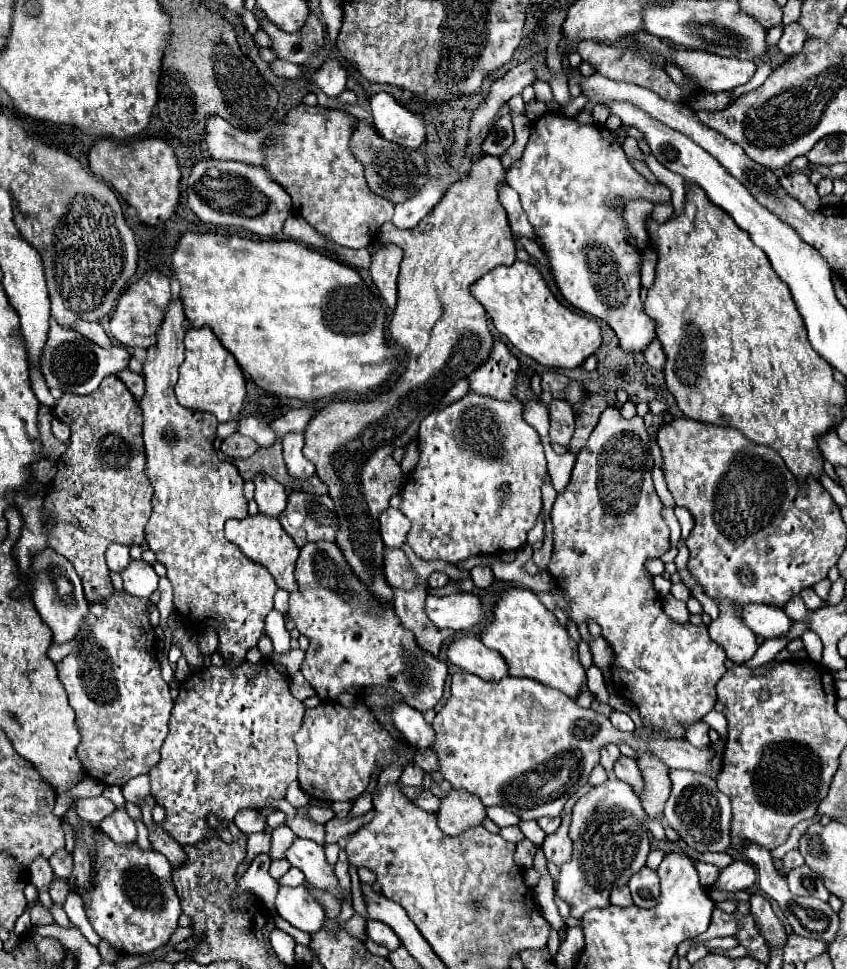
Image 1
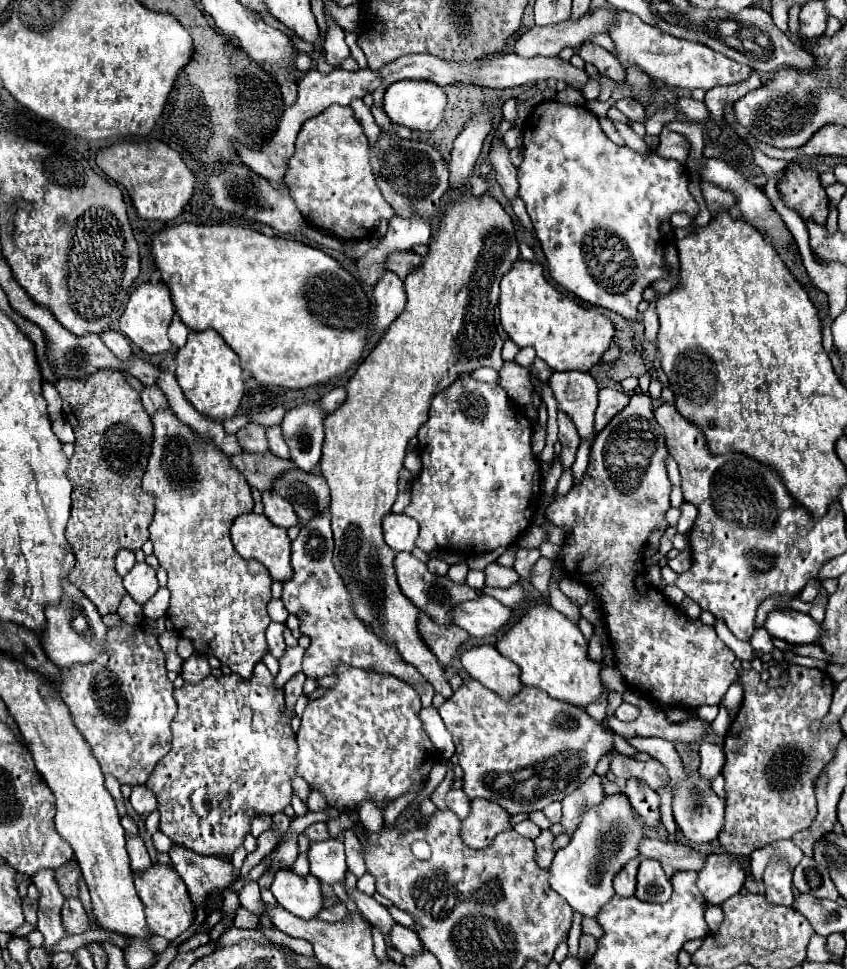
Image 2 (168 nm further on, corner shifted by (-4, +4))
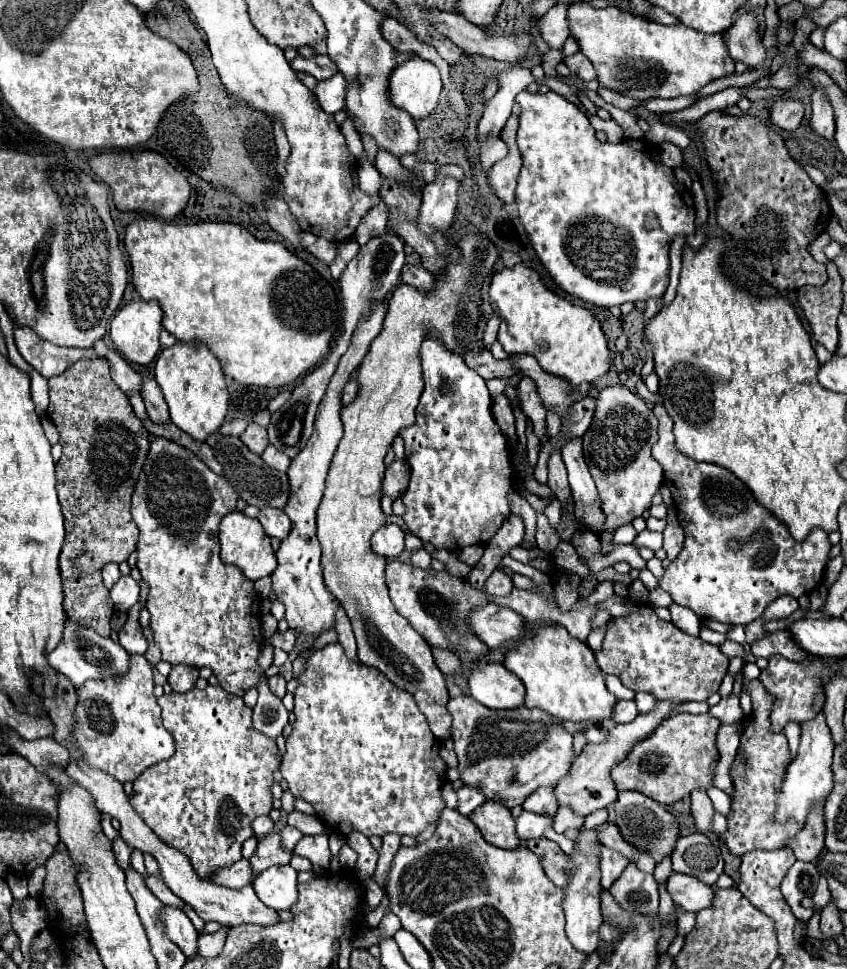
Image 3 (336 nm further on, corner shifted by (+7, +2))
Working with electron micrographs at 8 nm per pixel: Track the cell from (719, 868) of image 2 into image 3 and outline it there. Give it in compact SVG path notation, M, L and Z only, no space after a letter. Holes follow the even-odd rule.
M672 874L666 882L666 890L672 896L674 904L680 906L686 912L698 912L706 906L710 906L714 898L714 888L700 882L694 876L688 874Z

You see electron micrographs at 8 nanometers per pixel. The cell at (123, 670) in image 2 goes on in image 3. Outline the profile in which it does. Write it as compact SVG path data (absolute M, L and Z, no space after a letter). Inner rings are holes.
M130 656L130 672L126 676L116 676L116 678L102 678L102 680L88 680L78 694L78 704L76 704L76 746L84 752L86 762L92 766L112 774L120 782L132 782L138 778L148 766L154 766L174 754L174 742L170 732L162 726L160 718L160 708L156 704L154 696L154 682L152 682L152 666L144 656Z

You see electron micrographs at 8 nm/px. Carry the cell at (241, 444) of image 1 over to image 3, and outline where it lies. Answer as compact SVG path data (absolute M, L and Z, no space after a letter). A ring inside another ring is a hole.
M254 422L248 424L248 428L246 428L246 432L240 436L240 440L242 440L252 452L256 452L256 454L262 454L262 452L266 450L266 446L268 446L266 428L262 428L262 426L254 424Z

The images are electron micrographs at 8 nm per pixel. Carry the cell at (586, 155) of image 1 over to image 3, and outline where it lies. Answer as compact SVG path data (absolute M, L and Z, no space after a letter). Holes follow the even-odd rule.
M522 90L516 96L516 104L520 106L520 128L518 128L518 148L522 154L522 170L520 170L520 178L518 178L518 188L516 188L516 206L520 212L520 220L530 236L530 242L538 254L538 258L542 260L542 264L546 266L546 270L550 272L550 276L554 278L554 282L566 290L568 294L574 294L576 298L584 300L584 302L592 302L596 306L620 306L632 298L660 298L666 288L668 288L668 274L670 274L670 260L668 260L668 250L670 244L674 240L674 236L682 234L694 234L696 226L694 226L694 200L688 188L684 188L676 176L674 170L664 166L660 162L658 156L658 148L656 144L648 142L648 140L622 140L618 144L612 142L600 142L596 138L596 130L592 128L590 120L586 118L586 114L574 106L572 102L568 102L566 98L562 98L556 92L548 92L548 94L532 94L528 90Z

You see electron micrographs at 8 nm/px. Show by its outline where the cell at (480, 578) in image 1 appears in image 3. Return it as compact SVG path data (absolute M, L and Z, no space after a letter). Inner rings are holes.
M496 568L484 584L484 592L492 594L492 596L506 596L506 594L510 594L512 588L514 588L512 578L502 568Z

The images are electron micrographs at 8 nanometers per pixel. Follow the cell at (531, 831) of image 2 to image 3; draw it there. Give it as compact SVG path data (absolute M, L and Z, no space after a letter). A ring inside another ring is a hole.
M522 812L520 818L516 818L518 826L516 832L520 840L530 840L530 838L542 838L548 828L552 828L554 818L546 814L534 814L534 812Z

